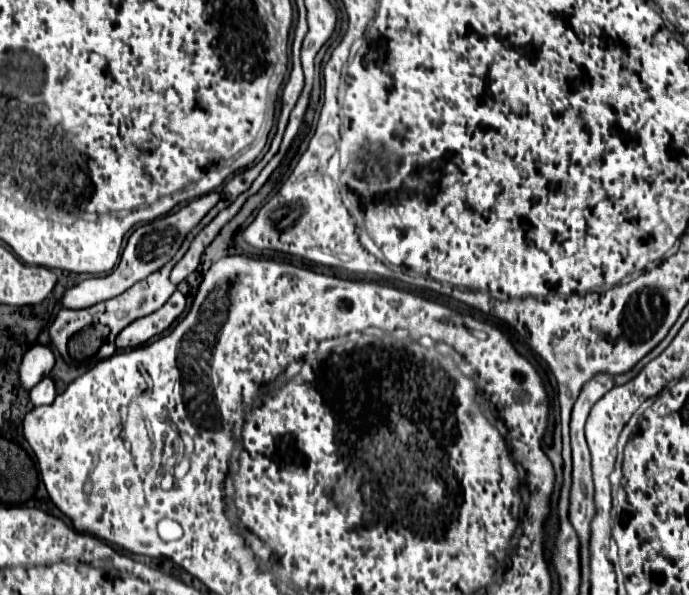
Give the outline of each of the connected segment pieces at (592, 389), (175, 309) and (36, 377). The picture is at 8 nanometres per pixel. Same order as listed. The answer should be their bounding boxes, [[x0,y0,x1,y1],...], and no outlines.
[[570,364,642,452],[116,290,186,350],[20,344,54,390]]

